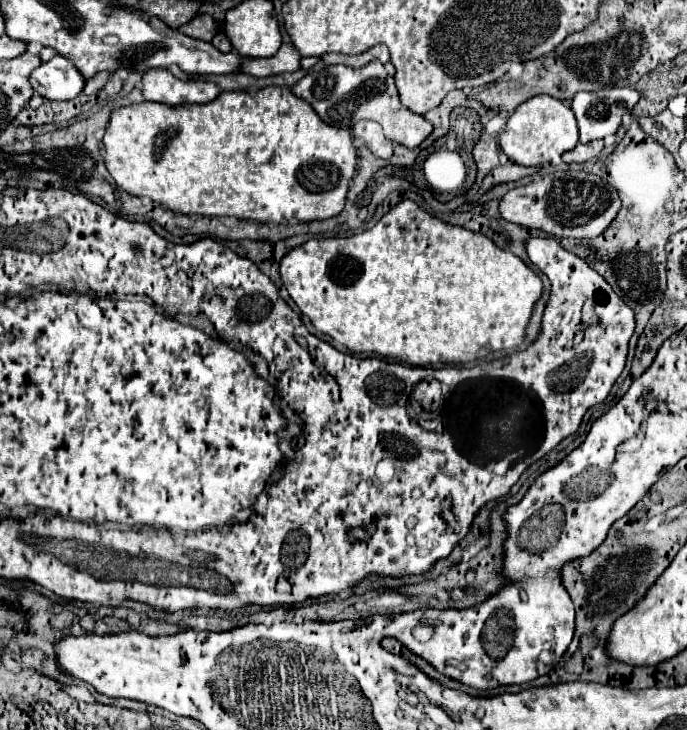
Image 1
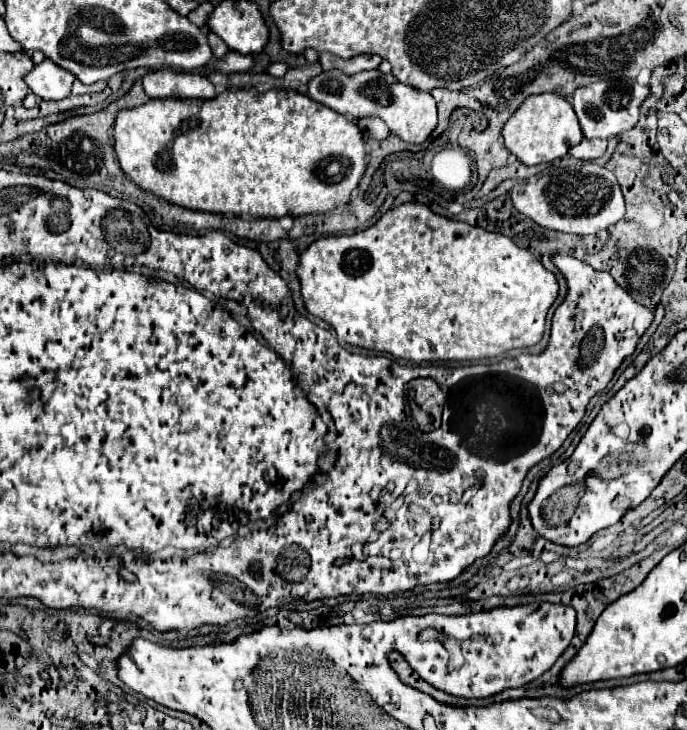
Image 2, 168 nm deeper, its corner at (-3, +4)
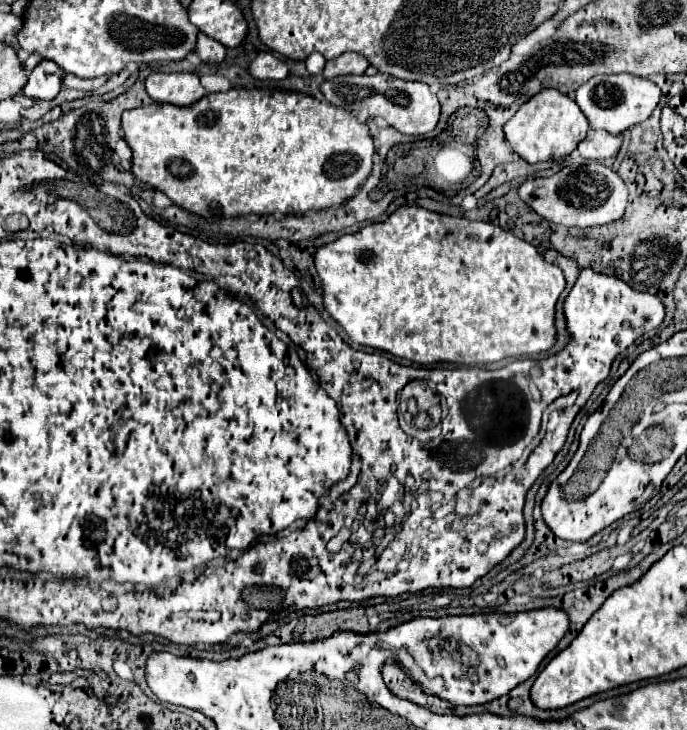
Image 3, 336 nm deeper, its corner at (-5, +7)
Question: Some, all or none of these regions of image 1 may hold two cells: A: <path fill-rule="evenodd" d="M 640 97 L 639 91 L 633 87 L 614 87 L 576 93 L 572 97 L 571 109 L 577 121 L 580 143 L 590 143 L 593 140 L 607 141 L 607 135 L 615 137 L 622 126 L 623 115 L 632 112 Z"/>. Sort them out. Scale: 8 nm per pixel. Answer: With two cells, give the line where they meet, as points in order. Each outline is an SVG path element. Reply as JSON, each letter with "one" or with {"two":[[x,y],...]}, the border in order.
{"A":"one"}

